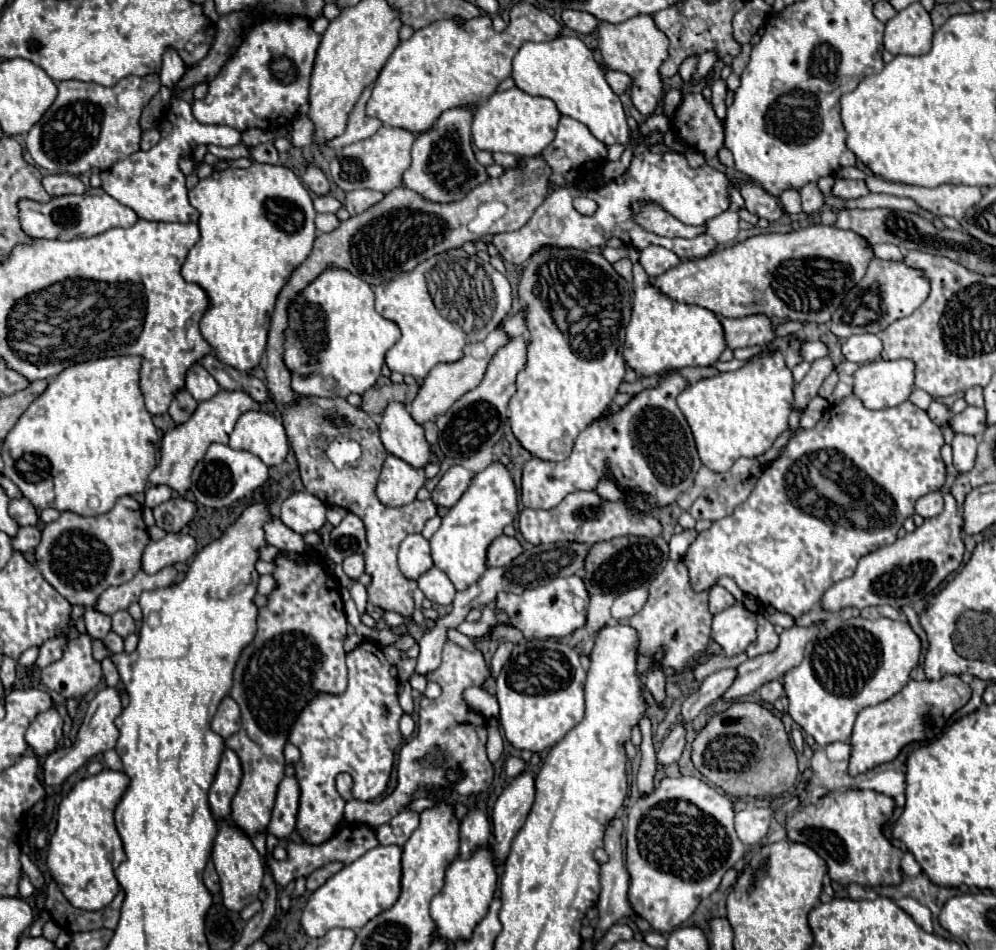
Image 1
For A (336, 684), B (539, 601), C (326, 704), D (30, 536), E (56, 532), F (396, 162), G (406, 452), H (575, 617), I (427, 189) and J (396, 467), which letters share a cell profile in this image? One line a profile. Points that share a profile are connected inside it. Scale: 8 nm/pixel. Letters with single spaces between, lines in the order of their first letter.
A
B H
C
D
E
F
G
I
J

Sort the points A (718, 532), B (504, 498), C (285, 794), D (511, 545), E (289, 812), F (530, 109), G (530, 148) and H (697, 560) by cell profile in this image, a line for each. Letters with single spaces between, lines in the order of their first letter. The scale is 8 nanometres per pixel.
A H
B
C E
D
F G

